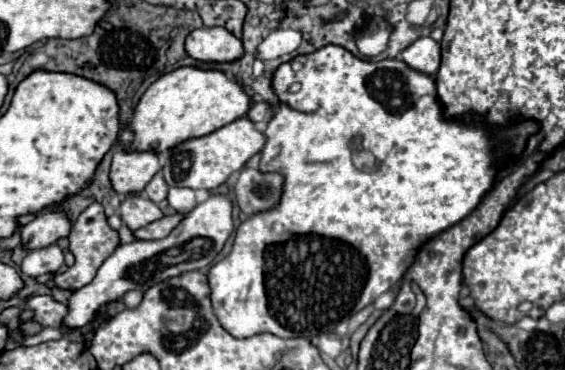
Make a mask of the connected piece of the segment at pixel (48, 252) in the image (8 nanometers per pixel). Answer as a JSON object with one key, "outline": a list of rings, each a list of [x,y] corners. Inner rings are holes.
{"outline":[[[48,245],[48,247],[40,247],[40,249],[32,249],[26,253],[26,257],[22,259],[22,273],[30,275],[30,277],[38,277],[42,273],[50,273],[50,271],[60,271],[64,265],[64,253],[58,245]]]}

